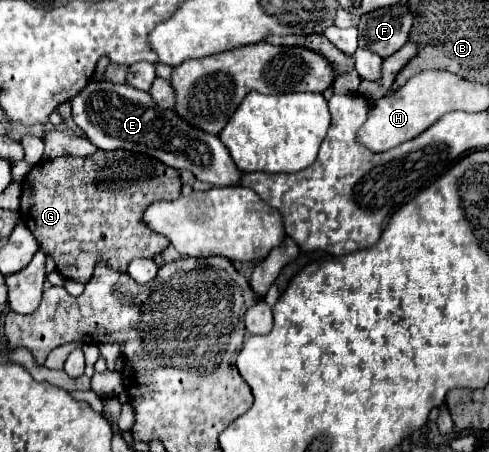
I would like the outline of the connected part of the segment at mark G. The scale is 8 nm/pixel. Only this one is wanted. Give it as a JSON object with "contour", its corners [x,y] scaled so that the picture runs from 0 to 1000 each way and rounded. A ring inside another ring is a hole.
{"contour":[[[200,332],[196,341],[184,341],[176,350],[151,350],[151,345],[123,345],[123,350],[110,350],[110,354],[94,354],[94,358],[82,358],[74,363],[57,389],[49,394],[45,403],[45,434],[41,434],[41,487],[61,504],[61,513],[70,518],[70,527],[82,535],[82,549],[110,571],[115,580],[115,597],[131,611],[131,615],[143,615],[143,619],[155,619],[155,624],[168,624],[176,628],[184,615],[188,615],[188,602],[192,602],[192,588],[200,580],[200,566],[209,566],[221,588],[229,597],[241,597],[241,602],[258,602],[262,584],[274,575],[274,571],[311,571],[315,562],[327,562],[335,558],[335,549],[348,540],[335,522],[311,513],[303,500],[290,496],[290,469],[299,465],[299,456],[307,456],[311,447],[323,447],[323,442],[360,442],[368,434],[368,416],[372,416],[372,403],[364,394],[364,376],[331,363],[327,354],[311,350],[311,345],[294,345],[294,341],[278,341],[278,336],[262,336],[262,332],[229,332],[229,336],[217,336],[217,332]],[[143,381],[155,381],[155,389],[143,389]]]}

